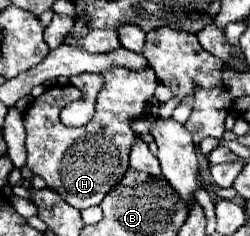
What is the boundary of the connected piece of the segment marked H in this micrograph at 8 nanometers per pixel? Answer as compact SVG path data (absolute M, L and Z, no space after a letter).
M115 66L101 72L101 76L103 88L95 100L95 116L81 128L67 128L59 120L59 106L67 106L69 102L81 98L81 92L71 84L47 88L23 112L27 132L27 166L77 210L99 206L107 190L111 190L111 186L115 186L115 182L119 182L119 178L123 178L127 172L127 154L131 150L131 142L139 138L139 134L135 134L129 124L143 116L145 102L153 96L159 84L151 66L143 70Z

